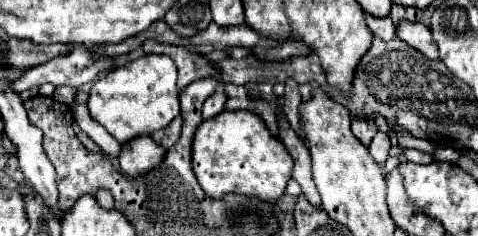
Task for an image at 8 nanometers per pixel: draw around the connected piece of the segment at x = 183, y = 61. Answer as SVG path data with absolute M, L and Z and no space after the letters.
M171 45L171 59L177 63L177 69L179 69L179 81L177 81L179 89L183 89L185 85L189 85L191 81L209 77L213 73L217 75L217 71L209 65L209 61L207 61L205 55L191 53L191 51L183 49L183 47Z

